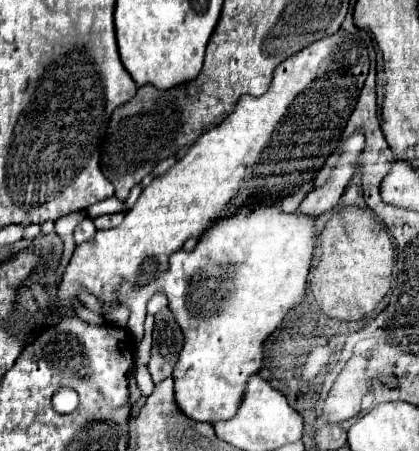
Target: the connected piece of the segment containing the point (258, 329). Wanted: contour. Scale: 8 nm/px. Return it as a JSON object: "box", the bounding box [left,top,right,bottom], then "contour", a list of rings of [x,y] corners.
{"box":[120,206,316,422],"contour":[[[254,206],[252,210],[250,208],[238,208],[236,212],[232,214],[226,214],[222,218],[218,218],[198,240],[198,244],[194,246],[194,250],[186,252],[186,250],[178,250],[176,254],[172,254],[170,258],[170,268],[168,272],[164,272],[156,282],[148,284],[148,286],[142,286],[142,288],[134,288],[130,284],[122,284],[120,286],[120,304],[126,304],[130,308],[130,320],[128,320],[128,330],[134,334],[134,340],[136,342],[141,341],[144,336],[144,321],[147,315],[147,302],[150,300],[150,296],[156,292],[156,290],[164,290],[166,296],[168,296],[168,306],[170,310],[174,312],[174,318],[176,322],[180,324],[182,328],[182,334],[184,334],[184,348],[178,356],[178,362],[174,366],[174,372],[172,372],[172,378],[174,378],[174,398],[176,398],[176,406],[192,420],[196,422],[218,422],[218,420],[228,420],[236,414],[242,398],[244,398],[244,390],[246,390],[246,382],[250,380],[250,376],[258,374],[260,372],[260,358],[264,358],[264,342],[270,334],[274,334],[278,330],[278,326],[284,322],[284,318],[288,316],[288,312],[296,306],[302,304],[304,300],[304,294],[306,294],[306,278],[308,278],[308,272],[310,272],[310,266],[312,266],[312,258],[314,258],[314,246],[316,246],[316,232],[314,232],[314,222],[316,218],[312,216],[306,216],[306,214],[298,214],[298,212],[282,212],[280,206]]]}

